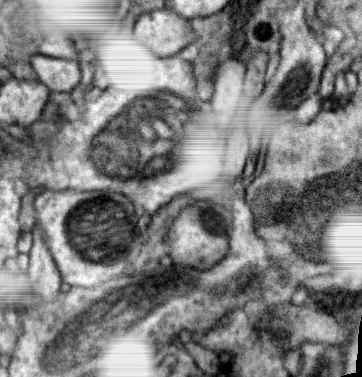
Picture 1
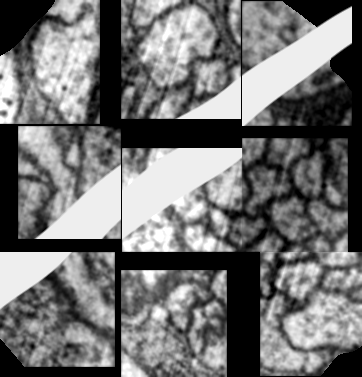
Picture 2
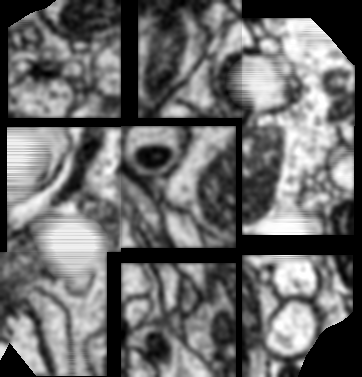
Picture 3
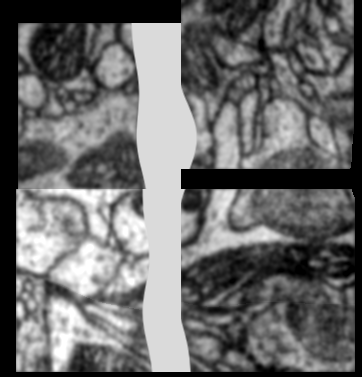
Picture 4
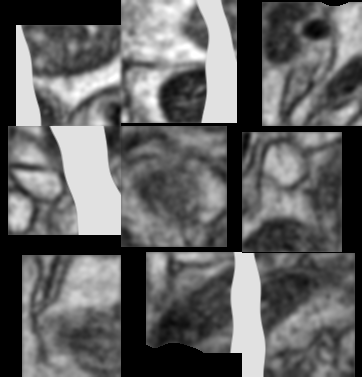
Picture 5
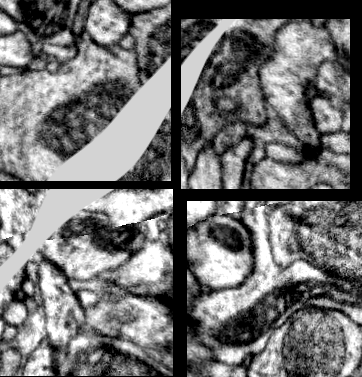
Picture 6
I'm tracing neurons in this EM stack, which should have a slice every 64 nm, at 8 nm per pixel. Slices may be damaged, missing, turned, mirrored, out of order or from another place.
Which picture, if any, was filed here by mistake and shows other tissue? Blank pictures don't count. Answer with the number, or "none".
2

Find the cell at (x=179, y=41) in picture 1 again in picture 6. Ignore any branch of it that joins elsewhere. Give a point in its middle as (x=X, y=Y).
(x=107, y=24)

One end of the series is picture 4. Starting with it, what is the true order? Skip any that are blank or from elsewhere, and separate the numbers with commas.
4, 6, 3, 5, 1

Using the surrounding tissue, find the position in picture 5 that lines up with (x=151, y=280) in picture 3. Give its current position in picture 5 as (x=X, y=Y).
(x=63, y=260)

